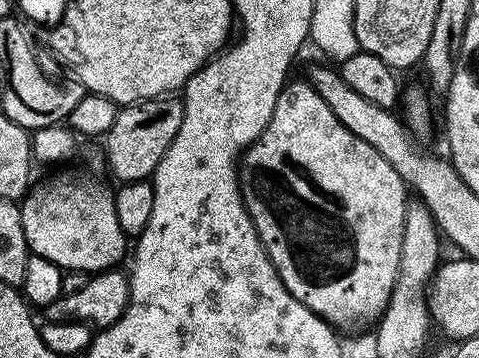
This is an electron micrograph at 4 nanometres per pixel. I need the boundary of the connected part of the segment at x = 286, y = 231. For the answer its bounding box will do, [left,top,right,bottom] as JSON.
[238,80,408,332]

